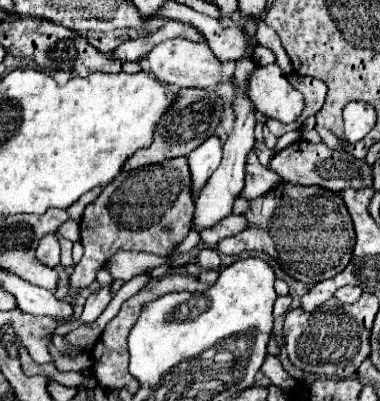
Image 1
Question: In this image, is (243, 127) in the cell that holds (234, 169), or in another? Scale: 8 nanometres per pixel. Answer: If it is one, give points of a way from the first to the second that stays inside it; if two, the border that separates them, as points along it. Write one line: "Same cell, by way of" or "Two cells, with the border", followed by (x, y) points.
Same cell, by way of (239, 149)

